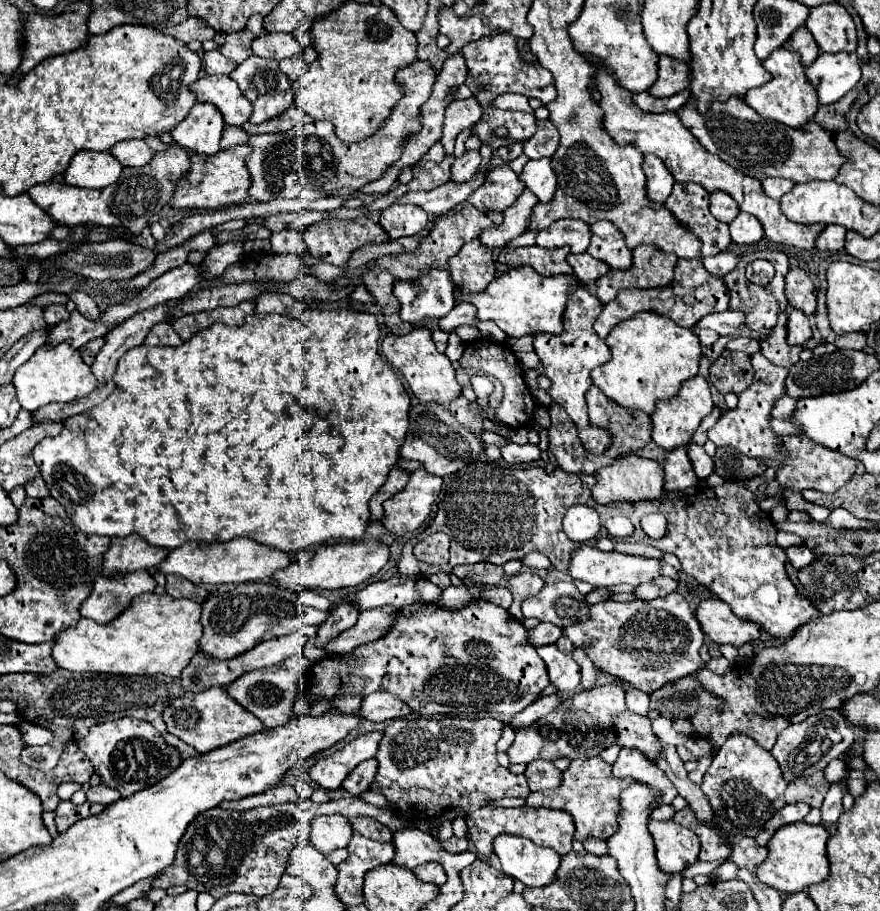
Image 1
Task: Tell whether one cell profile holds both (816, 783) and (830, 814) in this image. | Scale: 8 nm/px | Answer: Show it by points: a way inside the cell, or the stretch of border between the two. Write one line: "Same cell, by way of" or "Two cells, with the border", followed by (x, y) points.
Two cells, with the border (819, 809), (822, 806), (822, 803), (824, 802), (824, 799), (826, 798), (826, 795), (828, 794), (831, 785)

